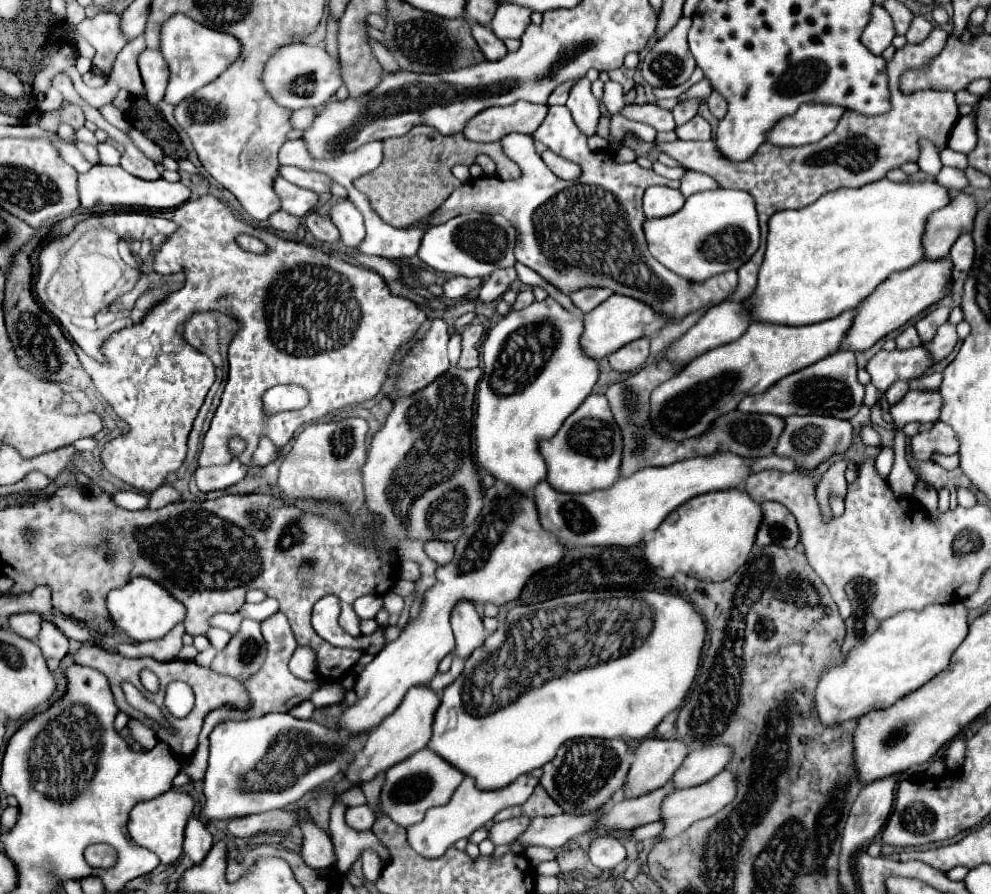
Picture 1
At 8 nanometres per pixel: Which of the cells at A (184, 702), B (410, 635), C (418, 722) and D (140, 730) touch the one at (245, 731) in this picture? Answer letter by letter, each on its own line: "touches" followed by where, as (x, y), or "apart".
A: apart
B: touches (351, 732)
C: touches (356, 754)
D: apart

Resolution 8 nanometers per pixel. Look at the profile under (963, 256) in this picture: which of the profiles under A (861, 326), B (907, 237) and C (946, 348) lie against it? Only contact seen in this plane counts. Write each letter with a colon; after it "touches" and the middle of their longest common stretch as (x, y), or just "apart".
A: touches (951, 262)
B: apart
C: apart

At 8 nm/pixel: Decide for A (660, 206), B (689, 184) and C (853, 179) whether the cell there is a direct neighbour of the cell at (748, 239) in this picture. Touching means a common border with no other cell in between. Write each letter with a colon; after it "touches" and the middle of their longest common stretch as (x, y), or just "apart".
A: touches (669, 214)
B: touches (702, 190)
C: touches (757, 216)

